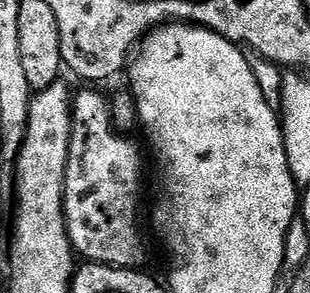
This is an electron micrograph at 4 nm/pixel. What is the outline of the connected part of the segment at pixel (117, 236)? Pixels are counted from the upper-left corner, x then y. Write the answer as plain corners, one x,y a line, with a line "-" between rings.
100,90
81,91
72,96
73,104
73,124
71,125
71,141
69,142
69,160
67,161
67,173
65,174
65,196
63,197
63,209
65,210
65,224
69,240
74,252
78,256
82,255
82,260
94,263
106,263
109,267
124,267
126,269
137,269
142,266
141,262
145,259
145,247
141,244
141,223
137,220
137,202
141,199
141,151
124,134
118,133
113,129
113,112
108,98
100,95

